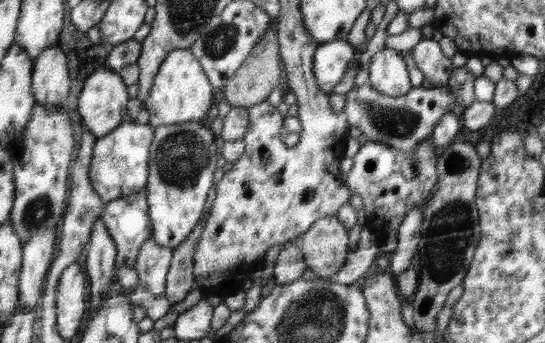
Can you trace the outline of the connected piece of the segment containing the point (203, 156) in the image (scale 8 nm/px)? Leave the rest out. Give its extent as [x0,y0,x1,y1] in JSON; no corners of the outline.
[146,122,218,248]

